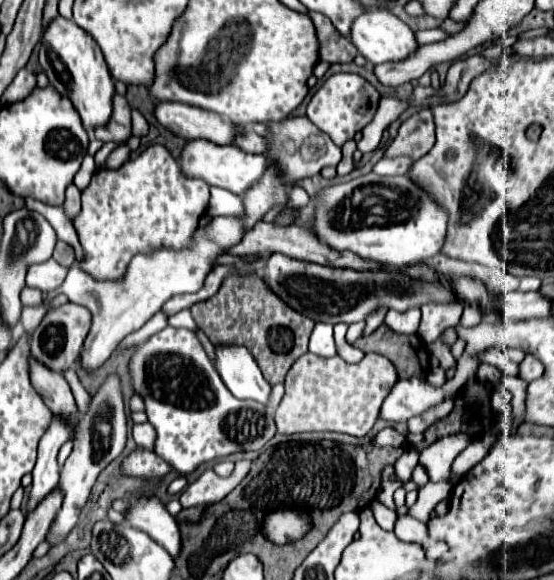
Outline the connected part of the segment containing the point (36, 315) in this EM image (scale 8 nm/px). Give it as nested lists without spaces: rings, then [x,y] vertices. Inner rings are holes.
[[[44,300],[39,306],[36,307],[24,306],[22,308],[20,319],[24,326],[25,332],[27,332],[28,334],[32,334],[36,326],[41,323],[46,313],[47,310]]]

